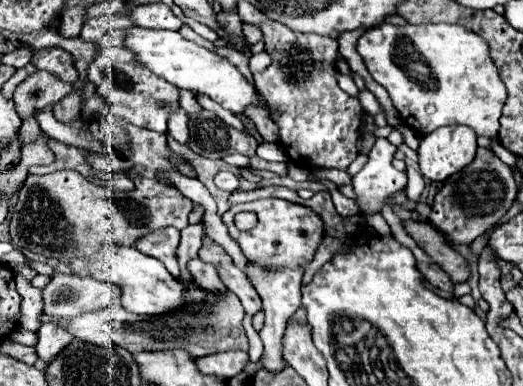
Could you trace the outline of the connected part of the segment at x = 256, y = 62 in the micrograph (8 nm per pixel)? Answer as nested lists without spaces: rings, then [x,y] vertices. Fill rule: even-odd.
[[[267,52],[253,54],[251,60],[249,60],[249,68],[251,68],[251,72],[261,72],[261,70],[265,70],[269,64],[271,64],[271,54],[267,54]]]

